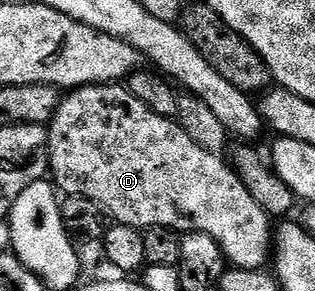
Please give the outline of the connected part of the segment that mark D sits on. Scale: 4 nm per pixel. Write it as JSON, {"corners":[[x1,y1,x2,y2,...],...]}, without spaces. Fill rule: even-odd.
{"corners":[[117,83,89,84,83,88,73,89,69,94,61,97,56,114,48,125,48,131,50,134,50,166,48,172,59,193,66,196,88,198,99,204,103,213,111,221,126,224,130,228,145,230,152,226,164,226,179,234,187,232,208,234,208,238,212,238,216,242,216,246,220,246,220,250,226,256,227,265,235,268,262,270,267,267,272,256,271,216,264,210,260,210,260,206,252,199,252,194,248,194,248,190,244,190,244,182,240,182,240,178,234,173,233,167,222,156,216,156,208,150,204,150,204,146,196,146,196,142,192,142,192,138,188,138,188,134,184,134,184,130,179,126,177,119,156,114,151,108,144,106,144,102,140,102,140,98,133,96,129,87]]}

